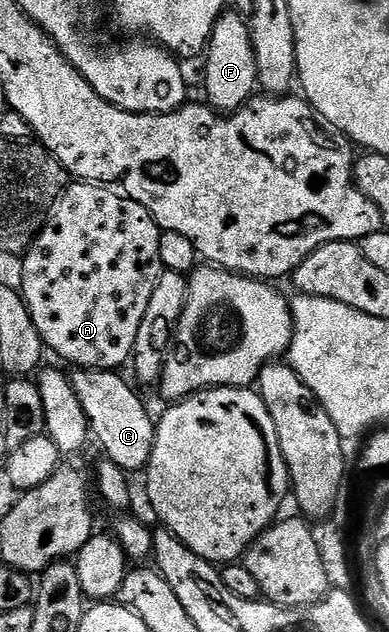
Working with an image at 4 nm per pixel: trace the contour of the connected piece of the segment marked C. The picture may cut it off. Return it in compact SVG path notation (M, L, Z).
M75 369L69 375L76 396L80 396L80 408L90 421L93 441L102 445L102 454L125 472L145 471L154 447L155 415L146 411L142 398L122 379L121 373L112 370Z

